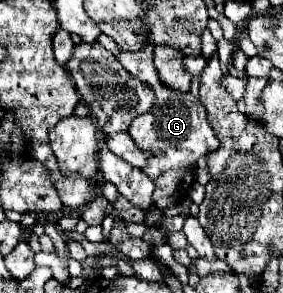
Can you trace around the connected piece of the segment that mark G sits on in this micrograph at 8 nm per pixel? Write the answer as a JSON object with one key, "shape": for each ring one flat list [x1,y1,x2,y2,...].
{"shape":[[146,45,146,49,138,51,138,53,126,53,122,51,118,55,118,61,122,63,122,67,126,67,126,71,146,83,150,89,154,89,154,107,146,113,140,115,132,121,128,133,132,135,132,139,136,141,136,145,144,147,148,153,148,163,142,167,142,171,154,179,156,189,154,189,154,205,158,209,170,207,174,205,174,201,178,201,180,197,184,197,192,183,194,183,194,165,200,157,204,157,206,153,214,151,220,147,218,137,214,135,214,131,208,125,206,119,206,109,200,103,200,99,196,99,192,93,182,93,182,91,172,91,168,89,160,77,158,71,154,67,154,53,152,53,152,45]]}

